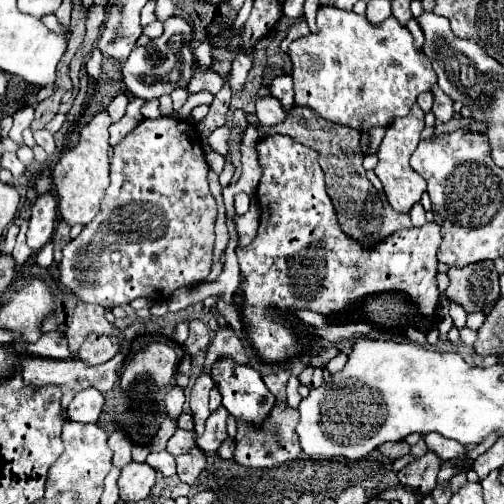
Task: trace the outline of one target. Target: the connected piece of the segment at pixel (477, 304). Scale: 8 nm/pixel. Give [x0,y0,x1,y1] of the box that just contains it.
[444,262,500,314]

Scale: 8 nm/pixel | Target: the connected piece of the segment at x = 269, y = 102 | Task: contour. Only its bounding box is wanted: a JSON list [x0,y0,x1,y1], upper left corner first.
[256,96,286,126]

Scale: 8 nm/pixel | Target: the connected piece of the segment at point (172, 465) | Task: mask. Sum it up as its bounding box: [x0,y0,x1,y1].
[146,450,176,476]

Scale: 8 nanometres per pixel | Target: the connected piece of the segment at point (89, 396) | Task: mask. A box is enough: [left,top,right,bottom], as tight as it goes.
[66,388,104,424]

